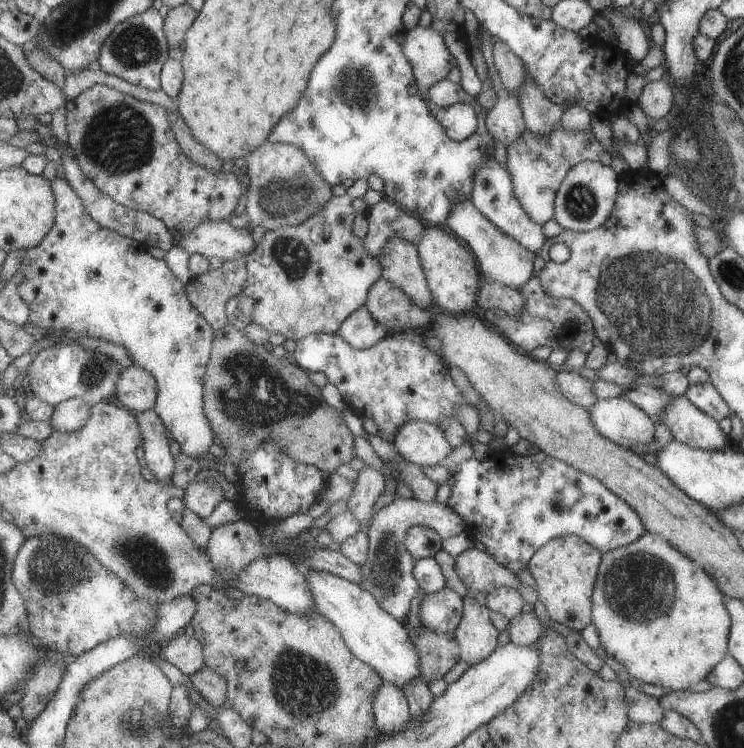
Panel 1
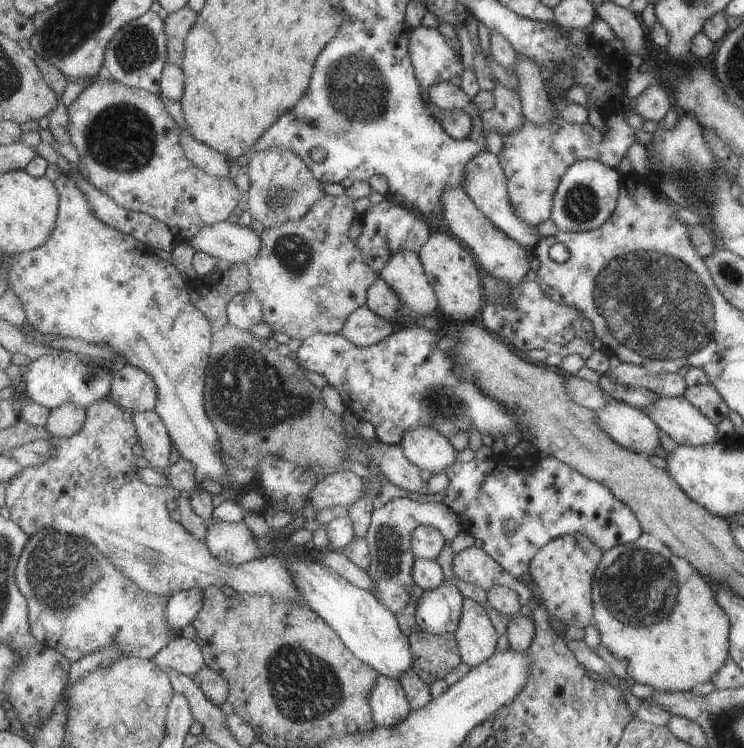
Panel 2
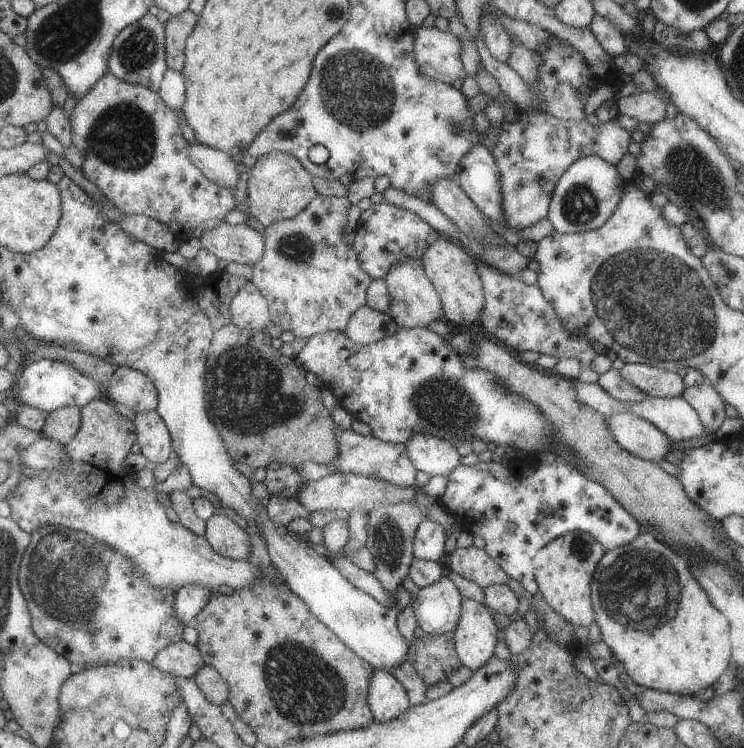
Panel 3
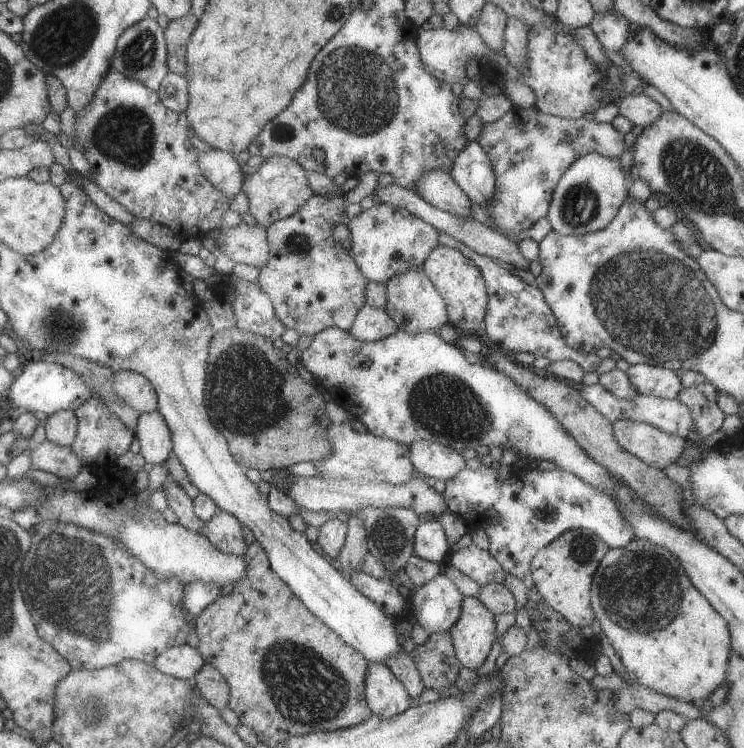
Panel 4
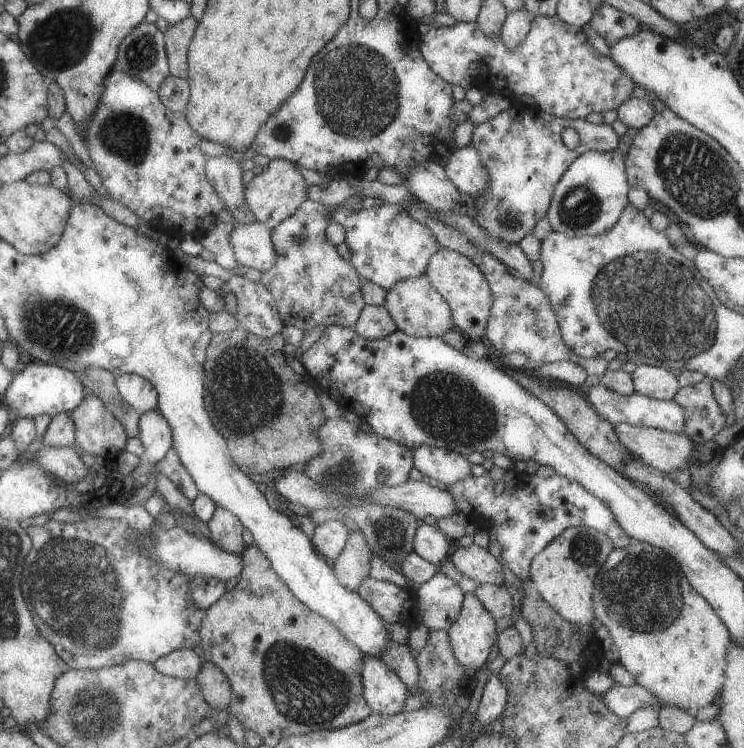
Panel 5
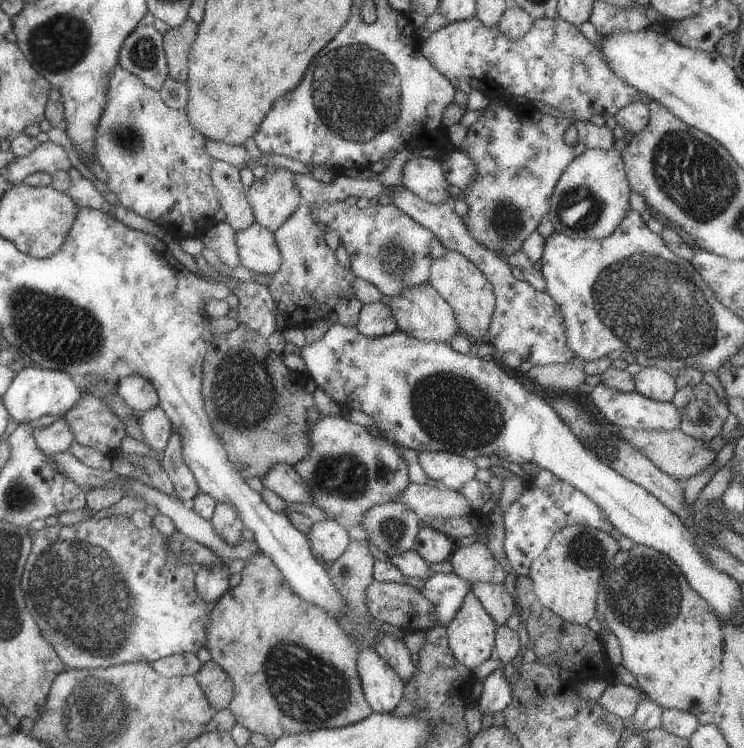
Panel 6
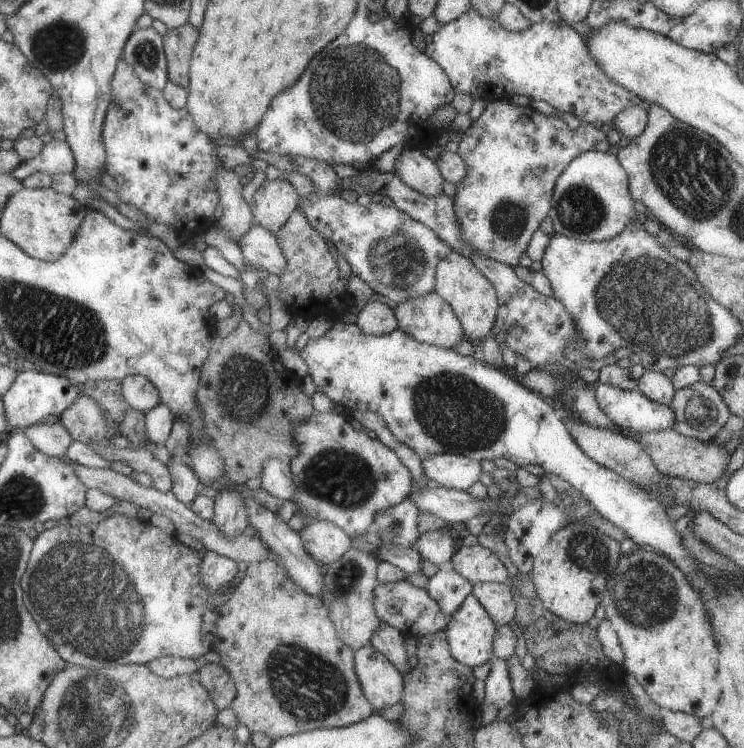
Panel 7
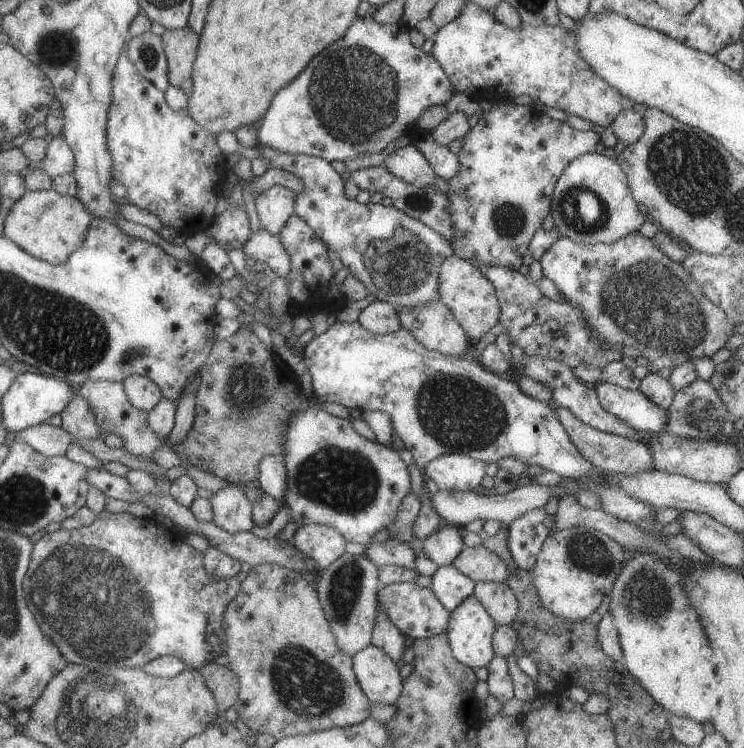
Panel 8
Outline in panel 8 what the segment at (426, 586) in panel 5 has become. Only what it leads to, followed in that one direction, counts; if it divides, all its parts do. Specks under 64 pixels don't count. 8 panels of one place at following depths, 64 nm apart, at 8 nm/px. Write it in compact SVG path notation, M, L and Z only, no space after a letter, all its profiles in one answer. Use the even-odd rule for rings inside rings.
M453 564L438 566L430 577L432 581L429 588L447 612L472 595L474 582L461 574Z

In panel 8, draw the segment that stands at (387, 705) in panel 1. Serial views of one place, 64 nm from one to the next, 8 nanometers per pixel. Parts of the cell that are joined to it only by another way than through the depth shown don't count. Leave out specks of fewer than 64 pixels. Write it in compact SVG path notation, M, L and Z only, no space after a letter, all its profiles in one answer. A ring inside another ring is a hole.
M373 645L352 656L353 674L370 703L394 704L403 684L395 664L381 648Z

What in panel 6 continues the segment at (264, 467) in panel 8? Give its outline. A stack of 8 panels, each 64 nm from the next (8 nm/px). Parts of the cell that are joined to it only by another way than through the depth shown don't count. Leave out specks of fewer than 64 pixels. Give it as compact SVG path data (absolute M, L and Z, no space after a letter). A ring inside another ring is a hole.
M275 463L260 479L263 488L274 493L276 502L310 502L308 491L301 484L293 467L287 463Z

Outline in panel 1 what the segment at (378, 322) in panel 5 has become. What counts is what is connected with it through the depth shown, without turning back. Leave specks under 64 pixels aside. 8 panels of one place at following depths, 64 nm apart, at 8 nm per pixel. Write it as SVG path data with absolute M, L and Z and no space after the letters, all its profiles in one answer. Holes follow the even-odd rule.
M363 307L354 310L341 324L337 334L356 349L366 349L390 334L388 328L379 324Z

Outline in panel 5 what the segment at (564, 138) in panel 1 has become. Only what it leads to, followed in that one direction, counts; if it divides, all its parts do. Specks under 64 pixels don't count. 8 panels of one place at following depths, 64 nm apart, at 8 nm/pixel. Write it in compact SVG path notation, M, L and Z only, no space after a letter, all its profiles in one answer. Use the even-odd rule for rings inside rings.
M511 105L473 127L468 145L478 152L480 163L488 175L488 183L484 191L478 192L476 200L472 200L476 207L472 220L495 241L516 245L546 215L553 187L569 163L590 150L614 151L617 142L619 137L610 124L556 117L537 106ZM568 126L578 134L579 145L573 150L561 141L561 131Z

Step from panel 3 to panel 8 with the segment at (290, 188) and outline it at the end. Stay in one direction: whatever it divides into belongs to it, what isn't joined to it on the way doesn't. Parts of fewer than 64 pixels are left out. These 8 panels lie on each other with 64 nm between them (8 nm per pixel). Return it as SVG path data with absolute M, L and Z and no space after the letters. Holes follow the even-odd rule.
M275 185L262 191L254 198L260 228L278 236L281 228L293 213L294 192Z

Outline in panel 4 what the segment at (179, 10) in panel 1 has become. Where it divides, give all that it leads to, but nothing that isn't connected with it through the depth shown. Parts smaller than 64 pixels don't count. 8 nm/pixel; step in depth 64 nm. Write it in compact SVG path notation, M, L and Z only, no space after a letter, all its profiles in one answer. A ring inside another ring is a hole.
M189 12L181 18L169 21L164 29L167 68L172 73L186 76L186 44L197 26L197 19Z

